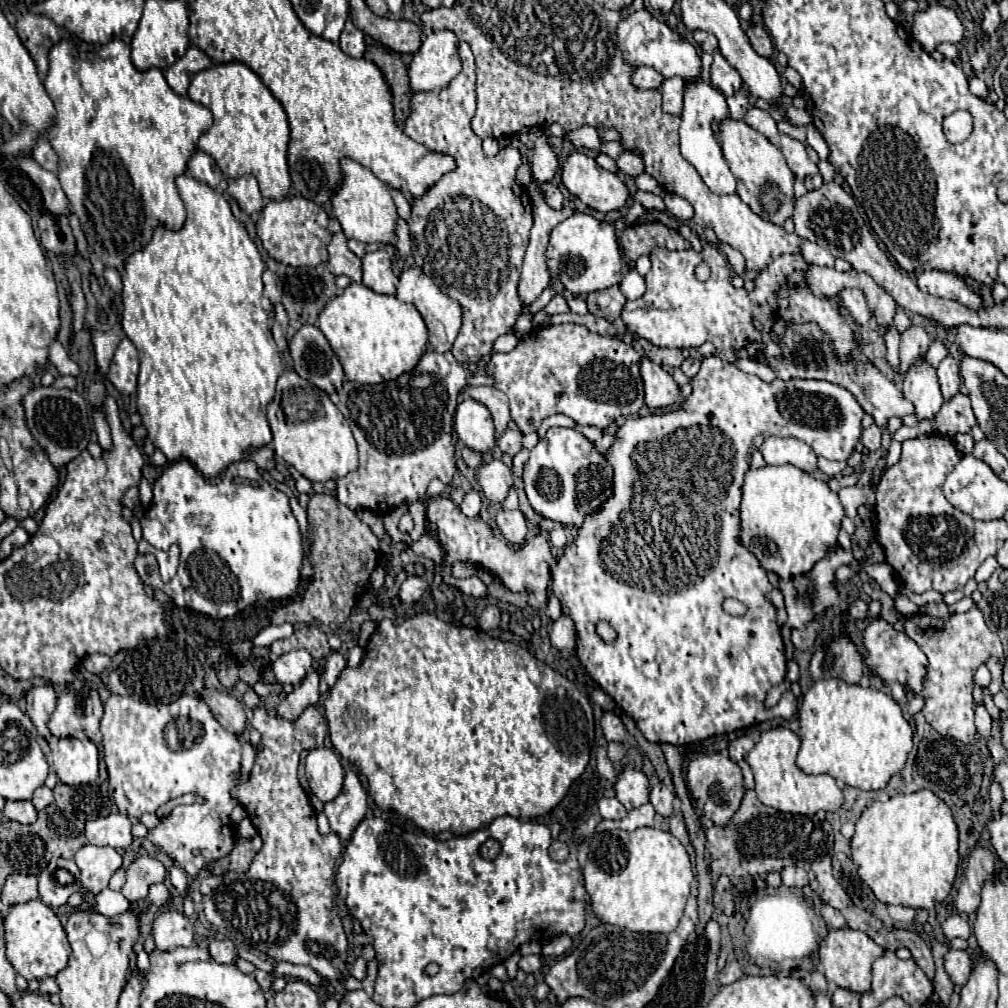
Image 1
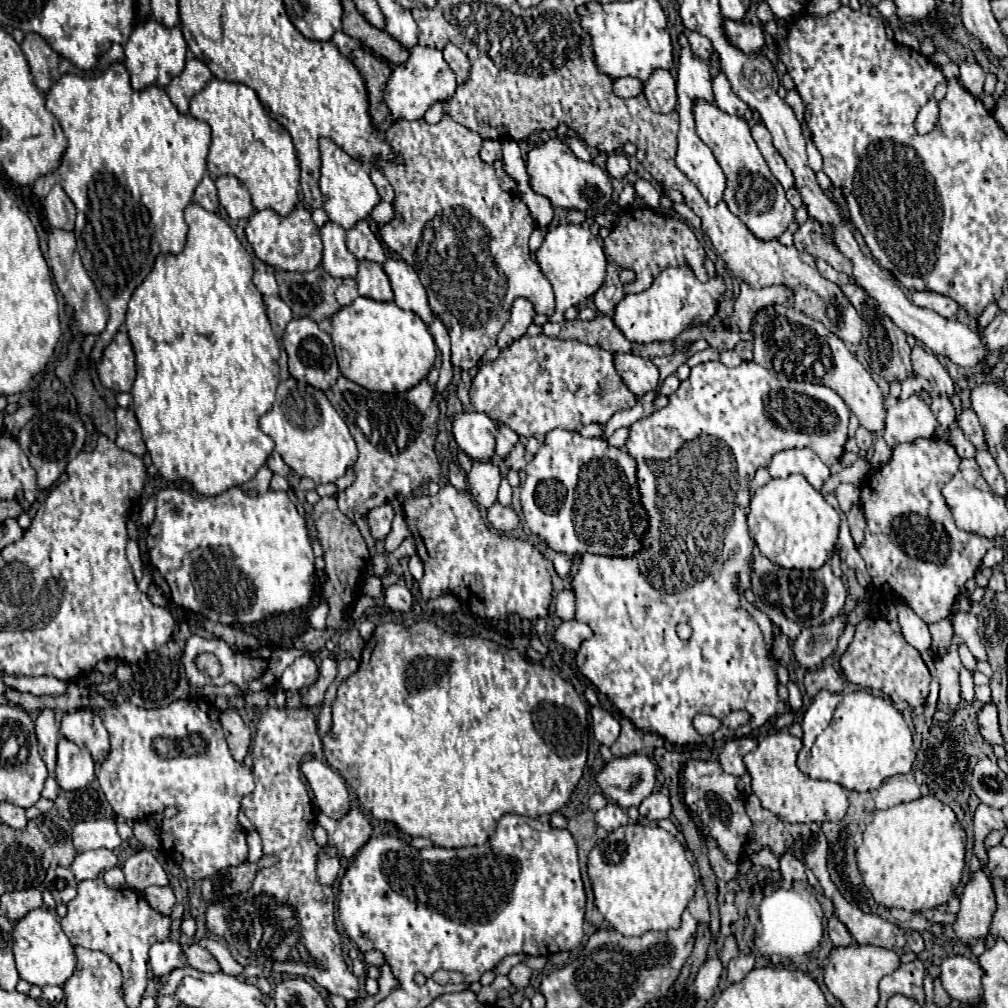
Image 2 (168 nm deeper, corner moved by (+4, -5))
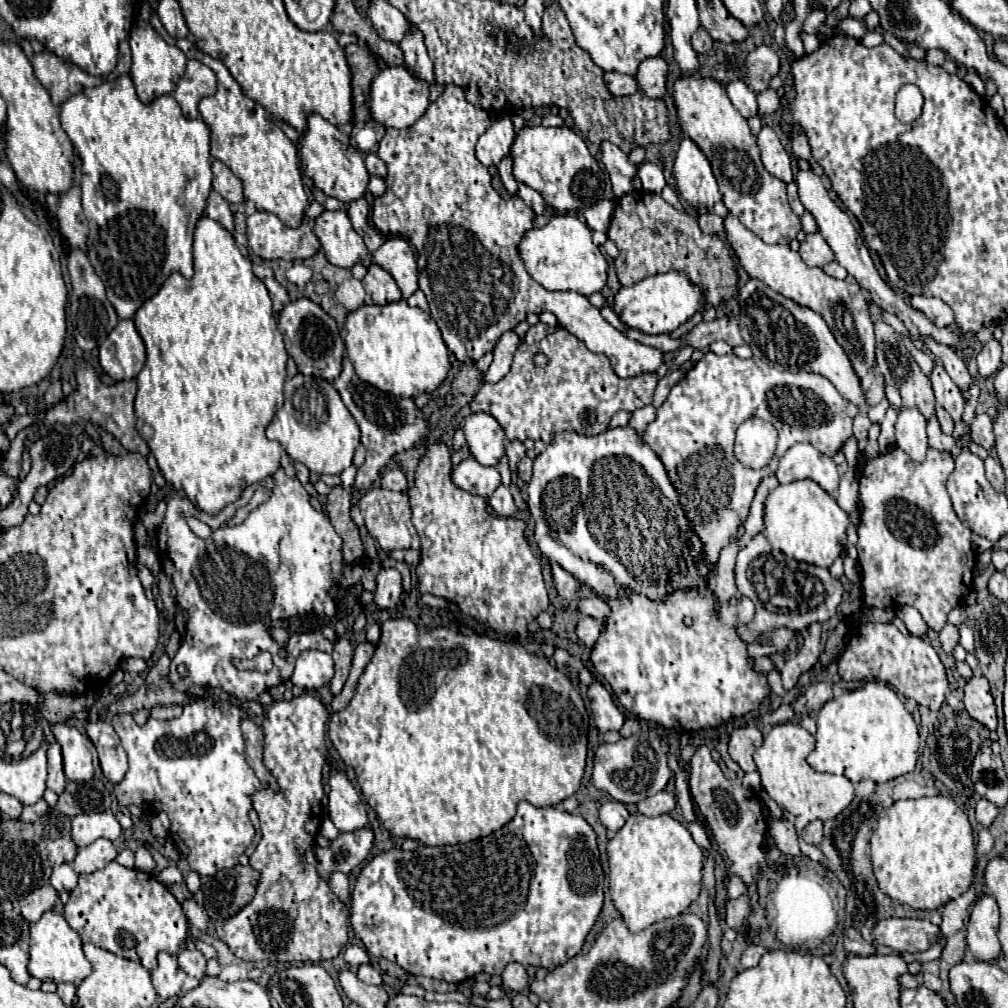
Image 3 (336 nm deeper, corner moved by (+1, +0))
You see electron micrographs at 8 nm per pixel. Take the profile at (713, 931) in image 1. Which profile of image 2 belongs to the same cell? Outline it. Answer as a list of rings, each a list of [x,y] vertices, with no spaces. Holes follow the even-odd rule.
[[[708,956],[708,960],[702,964],[696,976],[696,996],[698,998],[706,998],[706,1000],[712,998],[718,986],[718,980],[720,980],[720,972],[722,972],[722,964],[718,956]]]

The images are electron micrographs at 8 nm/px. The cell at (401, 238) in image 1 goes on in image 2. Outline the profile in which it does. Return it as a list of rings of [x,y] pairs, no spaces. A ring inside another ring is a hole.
[[[380,202],[380,204],[372,210],[372,220],[374,220],[378,226],[384,226],[384,222],[390,222],[390,220],[392,220],[392,204]]]

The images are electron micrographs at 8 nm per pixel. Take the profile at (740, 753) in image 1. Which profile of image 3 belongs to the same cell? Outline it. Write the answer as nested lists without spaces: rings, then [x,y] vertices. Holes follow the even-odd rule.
[[[757,727],[735,729],[729,741],[729,755],[733,761],[739,763],[743,771],[755,771],[757,767],[753,761],[753,753],[761,743],[763,743],[763,735]]]

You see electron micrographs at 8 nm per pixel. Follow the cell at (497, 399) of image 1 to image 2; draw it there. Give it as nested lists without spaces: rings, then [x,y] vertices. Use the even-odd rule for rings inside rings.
[[[496,422],[496,456],[506,458],[506,454],[512,450],[512,446],[518,442],[518,434],[504,426],[502,422]]]

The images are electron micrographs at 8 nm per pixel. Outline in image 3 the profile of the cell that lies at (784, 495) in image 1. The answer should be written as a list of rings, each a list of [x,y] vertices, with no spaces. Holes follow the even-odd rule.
[[[803,479],[789,485],[779,485],[773,489],[765,503],[765,537],[773,549],[783,551],[787,557],[805,561],[819,567],[831,567],[831,563],[841,555],[847,543],[845,529],[849,525],[849,515],[837,505],[837,501],[827,495],[815,481]]]

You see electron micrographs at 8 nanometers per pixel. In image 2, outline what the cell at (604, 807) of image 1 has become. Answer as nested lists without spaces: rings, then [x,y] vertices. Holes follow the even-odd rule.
[[[608,802],[602,810],[596,812],[596,824],[608,832],[612,832],[620,826],[626,826],[628,822],[630,822],[630,818],[626,816],[626,812],[620,806],[616,806],[614,802]]]

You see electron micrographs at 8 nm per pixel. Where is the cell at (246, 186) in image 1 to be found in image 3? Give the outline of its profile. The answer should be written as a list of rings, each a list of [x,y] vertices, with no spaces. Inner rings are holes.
[[[213,161],[213,189],[219,191],[223,195],[223,199],[227,199],[229,203],[243,203],[243,185],[241,181],[231,173],[231,169],[227,165],[223,165],[221,161]]]

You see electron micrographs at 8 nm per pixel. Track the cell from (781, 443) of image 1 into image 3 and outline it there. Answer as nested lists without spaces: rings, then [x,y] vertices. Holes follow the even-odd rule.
[[[797,443],[787,451],[787,455],[779,461],[777,479],[779,483],[791,483],[797,479],[813,479],[829,495],[833,495],[839,489],[837,465],[833,463],[831,457],[819,453],[809,443]]]

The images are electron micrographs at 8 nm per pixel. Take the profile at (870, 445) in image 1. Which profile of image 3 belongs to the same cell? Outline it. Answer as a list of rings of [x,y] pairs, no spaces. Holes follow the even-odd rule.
[[[859,413],[855,419],[853,419],[853,435],[857,437],[857,441],[861,439],[867,439],[867,429],[869,429],[871,421],[865,413]]]

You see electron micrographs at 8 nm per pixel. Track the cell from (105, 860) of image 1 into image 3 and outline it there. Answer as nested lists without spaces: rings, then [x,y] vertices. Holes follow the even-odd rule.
[[[97,839],[91,845],[77,851],[73,869],[75,869],[75,873],[93,873],[93,871],[103,869],[115,857],[117,857],[115,845],[107,839]]]

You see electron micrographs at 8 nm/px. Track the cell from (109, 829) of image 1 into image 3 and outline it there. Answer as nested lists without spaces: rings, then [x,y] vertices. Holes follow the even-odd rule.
[[[110,812],[83,813],[71,819],[71,837],[77,847],[87,847],[99,837],[115,841],[121,835],[121,825]]]

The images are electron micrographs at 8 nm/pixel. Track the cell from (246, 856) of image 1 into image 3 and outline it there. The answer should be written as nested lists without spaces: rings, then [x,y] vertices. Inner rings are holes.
[[[235,865],[233,869],[219,871],[201,885],[203,907],[217,927],[227,921],[227,917],[239,913],[243,905],[251,903],[259,875],[261,873],[249,865]]]

